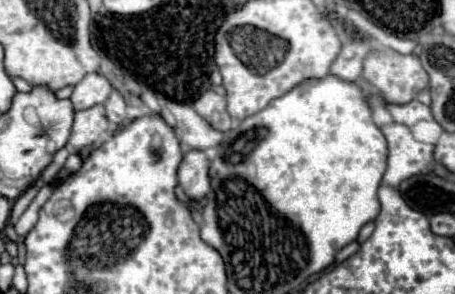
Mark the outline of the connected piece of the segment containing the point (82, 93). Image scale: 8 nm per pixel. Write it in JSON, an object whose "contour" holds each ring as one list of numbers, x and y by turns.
{"contour":[[89,73,75,85,71,101,75,105,75,111,79,111,79,109,93,107,97,103,105,103,111,91,113,87,107,77,103,77,101,73]]}

